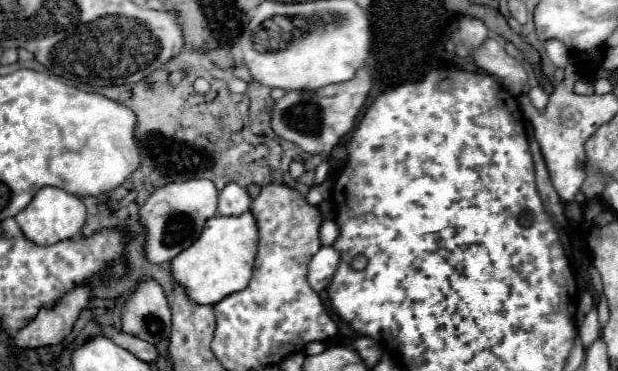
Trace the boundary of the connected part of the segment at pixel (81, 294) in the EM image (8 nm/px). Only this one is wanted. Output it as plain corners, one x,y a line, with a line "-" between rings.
80,286
66,294
52,310
40,310
40,314
16,336
16,346
20,348
40,348
54,346
66,340
72,332
78,314
86,308
90,300
90,286

